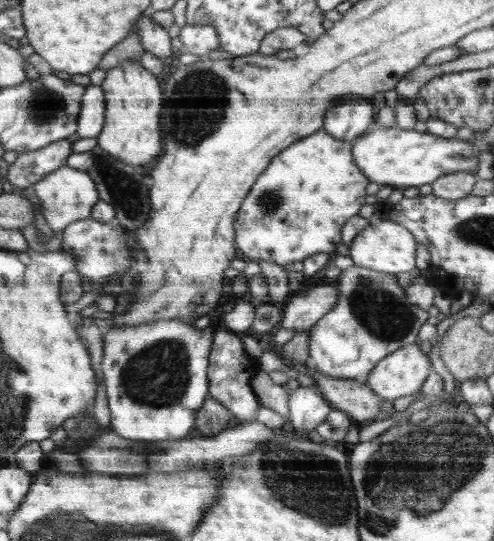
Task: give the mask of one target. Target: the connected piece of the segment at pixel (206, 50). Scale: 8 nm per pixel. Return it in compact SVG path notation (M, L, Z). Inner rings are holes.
M185 24L180 28L178 39L182 42L181 51L208 57L208 55L219 49L218 33L214 25L190 25Z

